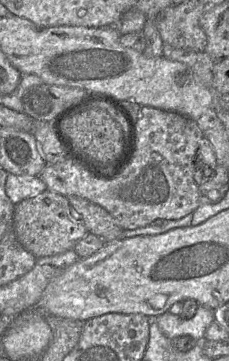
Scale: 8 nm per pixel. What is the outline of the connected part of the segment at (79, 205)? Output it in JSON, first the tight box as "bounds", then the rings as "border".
{"bounds":[66,196,123,242],"border":[[[66,196],[73,212],[82,220],[88,232],[105,242],[121,238],[123,228],[102,206],[78,196]]]}

